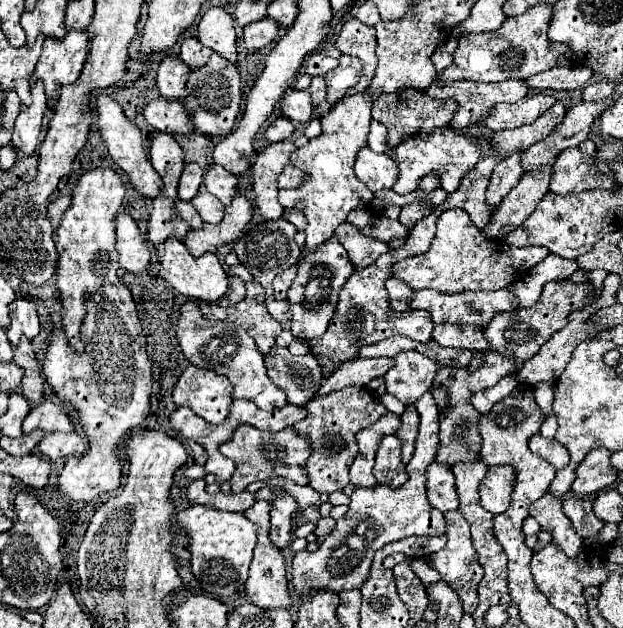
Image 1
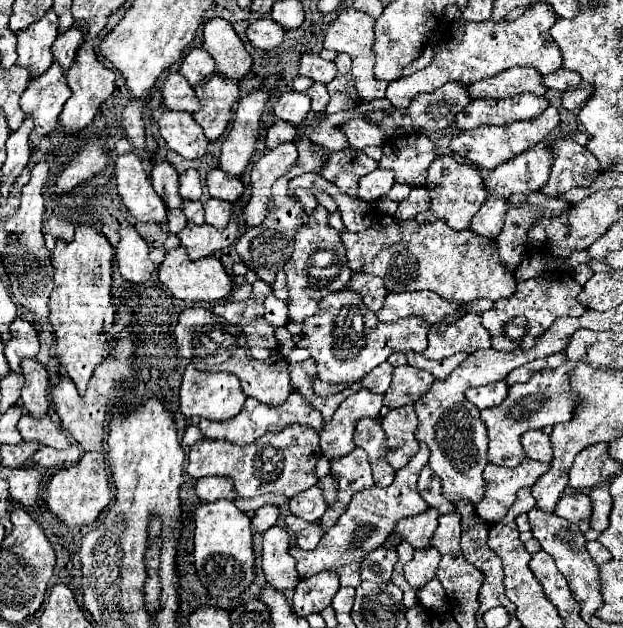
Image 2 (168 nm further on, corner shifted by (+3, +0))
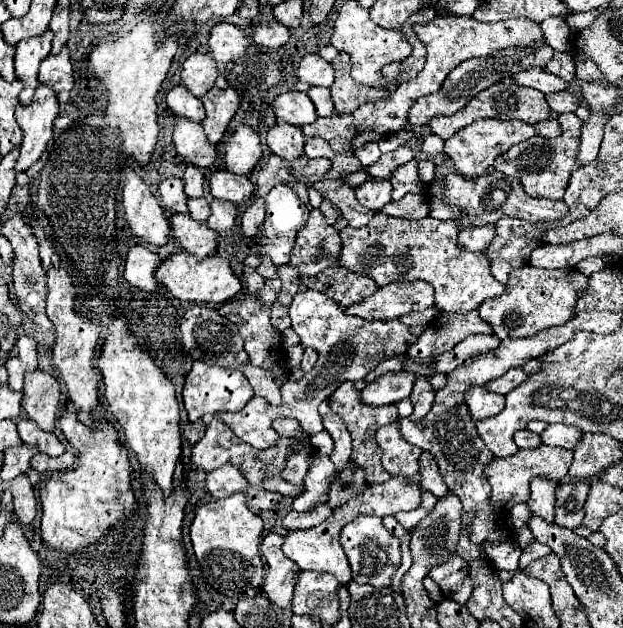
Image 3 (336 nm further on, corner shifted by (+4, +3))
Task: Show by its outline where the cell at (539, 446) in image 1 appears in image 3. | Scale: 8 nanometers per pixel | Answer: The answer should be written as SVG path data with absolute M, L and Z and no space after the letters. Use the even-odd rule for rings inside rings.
M521 429L515 433L515 445L519 449L537 449L541 445L541 437L529 429Z

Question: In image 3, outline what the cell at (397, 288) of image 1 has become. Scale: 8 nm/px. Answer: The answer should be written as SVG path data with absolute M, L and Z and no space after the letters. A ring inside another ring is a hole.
M345 267L327 269L321 275L317 275L315 279L303 279L303 285L307 289L329 295L341 307L351 307L351 305L371 297L379 289L371 277L351 273Z

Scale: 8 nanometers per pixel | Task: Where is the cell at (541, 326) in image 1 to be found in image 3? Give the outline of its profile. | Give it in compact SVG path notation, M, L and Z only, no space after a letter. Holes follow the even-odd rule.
M523 265L511 271L507 291L501 297L493 297L479 305L479 315L489 323L499 339L507 337L533 337L539 331L563 325L575 315L575 301L587 289L587 277L575 269L539 269Z

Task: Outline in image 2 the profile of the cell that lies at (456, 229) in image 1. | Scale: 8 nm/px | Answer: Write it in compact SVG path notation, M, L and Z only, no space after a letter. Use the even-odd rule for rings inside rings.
M382 216L382 218L376 218L368 230L354 234L354 232L348 232L344 226L340 226L340 234L342 234L342 244L346 246L348 266L352 268L352 272L366 272L382 278L388 292L432 290L448 302L466 304L478 298L488 298L494 302L494 300L512 296L516 290L515 277L502 268L494 240L474 236L470 234L470 230L452 230L442 220L436 220L430 224L418 224L416 220L402 221L392 216Z

